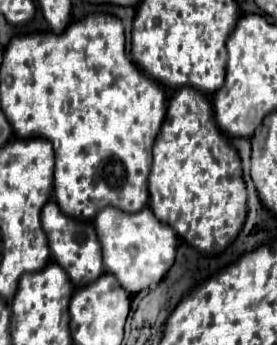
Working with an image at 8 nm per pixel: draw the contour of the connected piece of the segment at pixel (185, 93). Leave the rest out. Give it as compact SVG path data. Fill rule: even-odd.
M191 86L175 90L153 146L149 208L189 246L203 254L221 254L239 234L247 216L247 194L237 150L217 130L213 108Z

